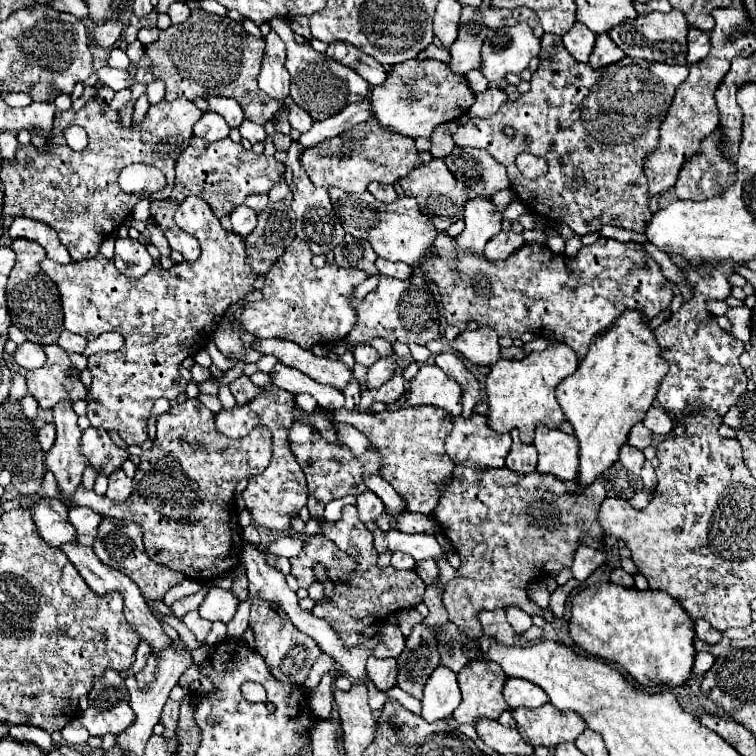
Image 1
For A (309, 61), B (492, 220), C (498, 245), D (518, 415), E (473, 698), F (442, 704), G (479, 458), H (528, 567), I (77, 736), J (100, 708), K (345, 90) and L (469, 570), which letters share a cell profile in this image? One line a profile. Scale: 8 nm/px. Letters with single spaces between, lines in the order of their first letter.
A K
B
C
D
E
F
G
H L
I
J

